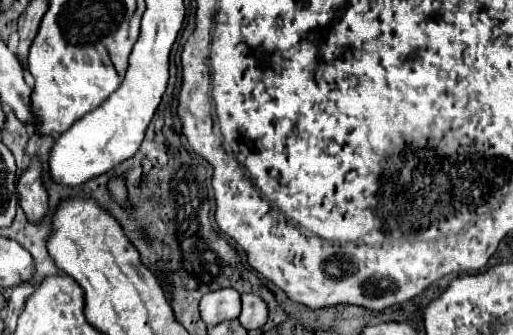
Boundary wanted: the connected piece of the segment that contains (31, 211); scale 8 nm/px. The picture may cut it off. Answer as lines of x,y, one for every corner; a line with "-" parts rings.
36,159
30,161
28,171
18,179
20,207
24,209
30,223
42,221
48,213
48,193
40,181
40,163

